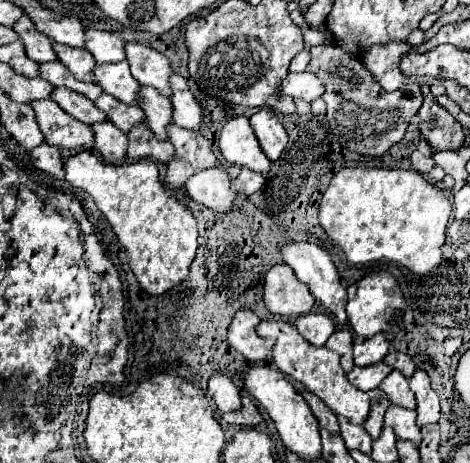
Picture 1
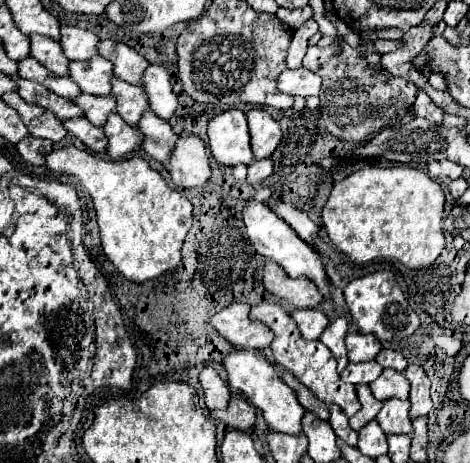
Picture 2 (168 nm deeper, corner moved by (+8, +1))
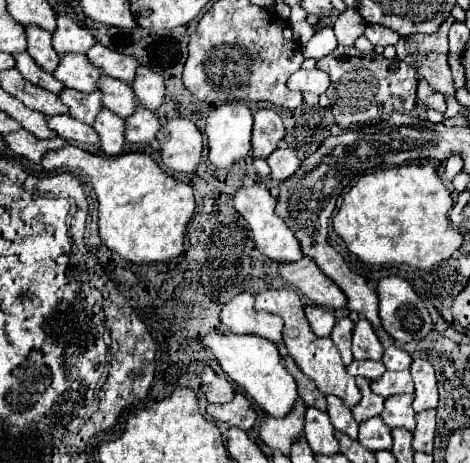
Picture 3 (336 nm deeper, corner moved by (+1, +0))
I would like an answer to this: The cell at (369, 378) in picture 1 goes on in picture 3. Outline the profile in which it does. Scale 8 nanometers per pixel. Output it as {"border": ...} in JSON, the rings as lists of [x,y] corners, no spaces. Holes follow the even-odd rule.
{"border":[[[353,361],[347,371],[353,377],[365,377],[369,381],[375,381],[385,373],[385,367],[381,361]]]}

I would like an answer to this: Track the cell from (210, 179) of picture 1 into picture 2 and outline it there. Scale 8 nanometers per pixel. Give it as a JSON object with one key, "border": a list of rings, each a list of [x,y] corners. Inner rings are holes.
{"border":[[[178,132],[178,140],[166,164],[172,182],[182,188],[202,186],[210,180],[210,160],[204,142],[190,132]]]}

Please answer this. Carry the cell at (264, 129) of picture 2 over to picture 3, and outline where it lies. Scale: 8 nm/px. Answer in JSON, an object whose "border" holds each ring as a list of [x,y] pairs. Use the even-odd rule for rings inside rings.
{"border":[[[259,109],[255,111],[253,125],[253,155],[257,159],[267,159],[285,137],[285,127],[275,109]]]}

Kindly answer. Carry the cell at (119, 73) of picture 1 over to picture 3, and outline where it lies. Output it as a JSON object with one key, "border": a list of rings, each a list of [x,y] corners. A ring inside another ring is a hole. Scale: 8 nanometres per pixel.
{"border":[[[69,53],[69,55],[61,55],[55,77],[59,81],[63,81],[65,87],[69,87],[69,89],[83,91],[83,93],[93,93],[93,91],[99,91],[97,81],[99,81],[101,73],[103,71],[97,65],[93,65],[87,59],[87,55]]]}

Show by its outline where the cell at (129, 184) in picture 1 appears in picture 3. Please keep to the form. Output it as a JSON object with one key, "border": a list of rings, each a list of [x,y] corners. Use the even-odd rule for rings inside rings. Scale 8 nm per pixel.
{"border":[[[61,147],[57,151],[49,151],[41,165],[45,169],[81,169],[89,175],[97,201],[99,201],[99,235],[103,243],[123,257],[125,261],[131,261],[135,265],[147,265],[147,263],[159,263],[159,261],[169,261],[175,259],[183,253],[183,241],[185,241],[185,231],[187,223],[193,217],[195,211],[195,199],[193,191],[189,185],[175,181],[167,173],[159,169],[159,165],[147,155],[147,153],[123,153],[119,157],[103,157],[89,153],[81,147]]]}

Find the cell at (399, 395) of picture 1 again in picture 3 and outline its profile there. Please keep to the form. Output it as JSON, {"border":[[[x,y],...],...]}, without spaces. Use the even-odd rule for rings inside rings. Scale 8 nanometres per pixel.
{"border":[[[385,371],[381,379],[371,383],[373,393],[381,395],[383,399],[391,397],[391,395],[399,395],[399,393],[413,393],[413,379],[409,371]]]}

